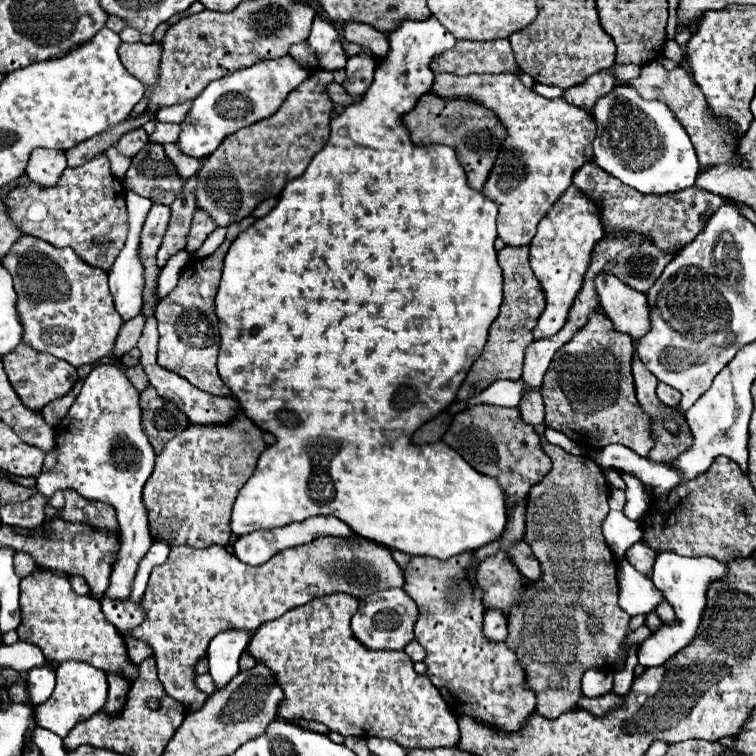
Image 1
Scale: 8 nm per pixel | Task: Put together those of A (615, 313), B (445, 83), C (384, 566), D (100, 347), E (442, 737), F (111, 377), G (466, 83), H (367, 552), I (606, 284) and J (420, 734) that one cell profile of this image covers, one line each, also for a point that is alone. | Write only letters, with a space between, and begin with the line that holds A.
A I
B G
C H
D
E J
F

